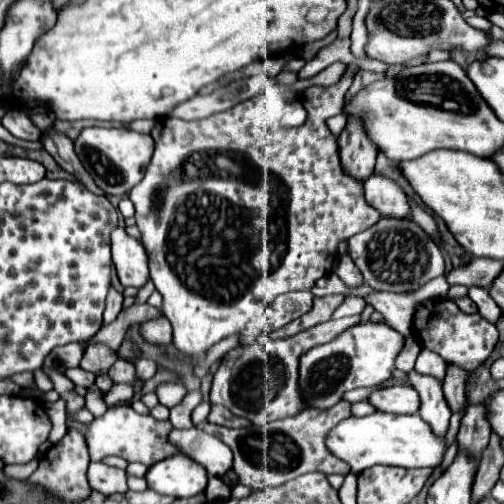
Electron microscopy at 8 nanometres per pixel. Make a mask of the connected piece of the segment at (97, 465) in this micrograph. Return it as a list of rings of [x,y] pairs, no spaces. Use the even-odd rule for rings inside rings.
[[[90,462],[88,468],[88,482],[92,490],[102,494],[124,494],[128,490],[126,484],[126,470],[110,468],[102,462]]]

